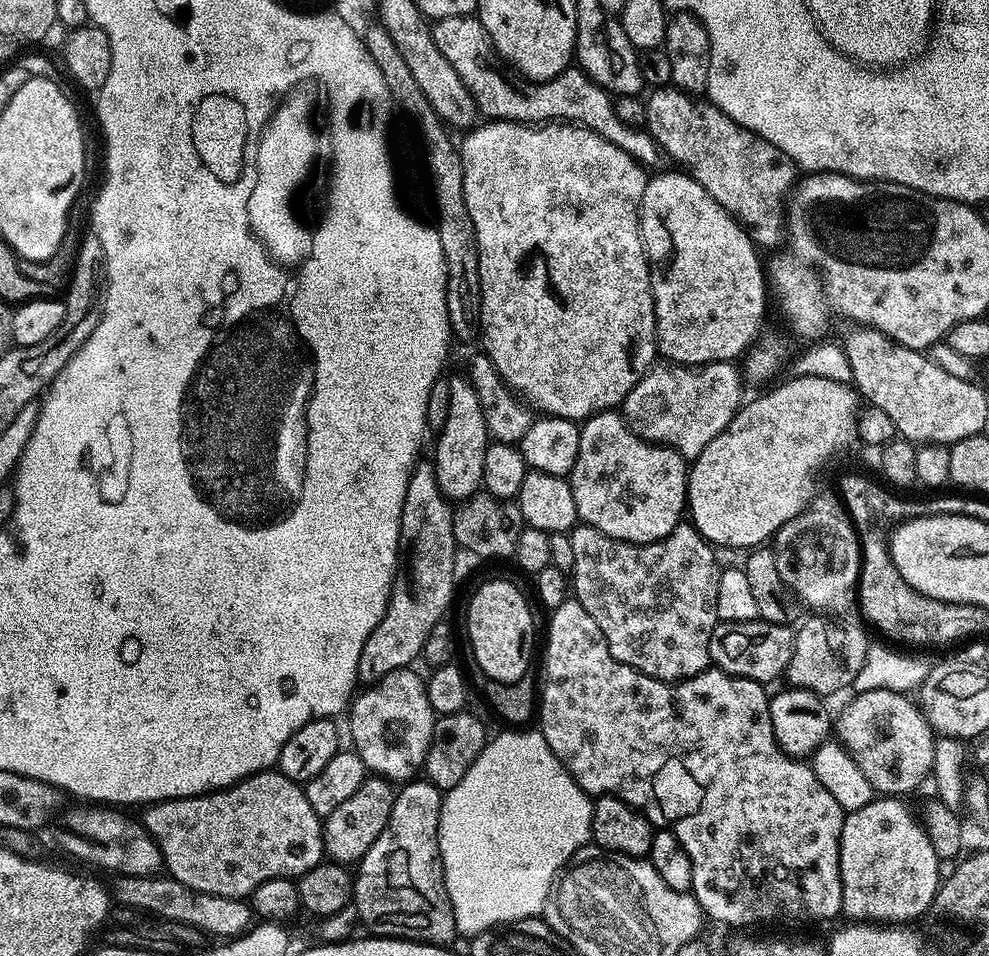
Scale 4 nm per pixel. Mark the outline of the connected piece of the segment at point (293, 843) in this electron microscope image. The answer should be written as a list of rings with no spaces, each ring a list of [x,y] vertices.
[[[278,770],[256,772],[254,775],[247,776],[245,780],[239,780],[239,782],[230,785],[228,788],[220,788],[217,792],[203,792],[200,796],[187,796],[186,798],[178,798],[177,800],[158,800],[154,804],[147,805],[143,809],[143,812],[142,823],[144,829],[151,834],[152,841],[158,846],[158,850],[164,859],[164,868],[167,875],[178,882],[182,882],[186,886],[190,886],[194,890],[205,892],[206,894],[248,898],[251,897],[255,888],[262,886],[262,882],[298,878],[302,874],[309,872],[314,866],[322,863],[326,856],[324,851],[324,825],[322,823],[322,817],[314,810],[314,806],[310,806],[303,787],[297,781],[286,778]]]

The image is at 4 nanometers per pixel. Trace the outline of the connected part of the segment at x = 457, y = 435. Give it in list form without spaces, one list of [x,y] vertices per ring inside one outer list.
[[[467,375],[447,377],[450,386],[450,408],[446,410],[446,422],[438,430],[440,436],[436,440],[436,456],[434,463],[436,466],[436,477],[438,486],[443,490],[449,501],[459,502],[466,500],[470,496],[475,496],[481,491],[484,482],[484,471],[482,466],[486,463],[486,450],[490,443],[486,418],[482,418],[482,406],[478,403],[478,394],[474,394],[474,386],[467,378]]]

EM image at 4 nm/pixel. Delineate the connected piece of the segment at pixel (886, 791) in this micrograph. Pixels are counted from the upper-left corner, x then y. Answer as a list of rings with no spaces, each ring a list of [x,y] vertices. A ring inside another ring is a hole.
[[[866,690],[856,692],[834,720],[834,732],[839,743],[851,752],[858,770],[866,774],[873,793],[888,798],[900,798],[912,792],[924,779],[932,775],[937,737],[923,711],[912,704],[907,695],[894,690]]]

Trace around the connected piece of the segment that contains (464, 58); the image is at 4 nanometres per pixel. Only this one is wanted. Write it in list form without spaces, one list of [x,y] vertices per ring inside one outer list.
[[[479,15],[442,18],[431,25],[431,30],[438,50],[442,50],[442,55],[446,58],[446,62],[450,62],[450,66],[454,66],[454,70],[458,70],[458,78],[462,78],[466,90],[470,90],[477,109],[483,115],[484,112],[488,115],[485,117],[492,120],[514,120],[518,124],[530,124],[533,126],[539,126],[545,122],[571,122],[580,125],[581,128],[588,128],[592,132],[597,132],[602,138],[606,138],[606,142],[614,142],[614,146],[618,146],[618,150],[626,150],[626,154],[630,154],[630,158],[637,160],[645,169],[656,170],[661,167],[662,153],[656,145],[655,138],[643,127],[627,124],[626,121],[623,121],[616,113],[616,100],[605,88],[598,86],[584,72],[581,72],[579,67],[569,66],[549,80],[520,82],[524,84],[520,84],[515,88],[512,85],[511,78],[504,73],[506,61],[497,52],[490,34],[486,34]]]

